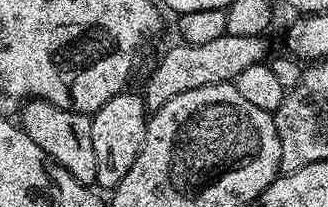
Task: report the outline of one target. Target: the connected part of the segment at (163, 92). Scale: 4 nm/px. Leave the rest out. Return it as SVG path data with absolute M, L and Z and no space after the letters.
M221 35L216 41L207 41L205 45L188 45L179 42L178 47L170 47L162 55L162 60L154 67L150 80L146 83L144 98L151 112L161 109L172 97L180 97L180 93L188 93L188 89L200 89L204 85L228 83L244 73L248 65L256 65L267 58L266 35L256 37L232 37Z

